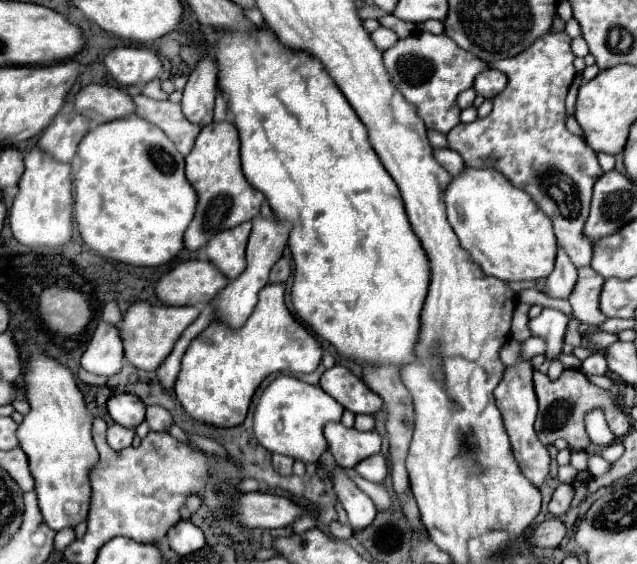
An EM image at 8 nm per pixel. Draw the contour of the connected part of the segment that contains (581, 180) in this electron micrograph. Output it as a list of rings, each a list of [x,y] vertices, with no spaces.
[[[549,30],[519,56],[495,60],[495,64],[487,62],[489,68],[501,70],[507,76],[507,88],[493,98],[489,116],[455,126],[447,134],[447,142],[467,166],[497,170],[513,186],[527,192],[549,216],[557,244],[579,270],[591,266],[593,244],[583,234],[583,224],[589,214],[593,184],[603,170],[597,154],[587,148],[585,140],[565,128],[565,96],[577,74],[573,60],[571,38],[565,32]]]

